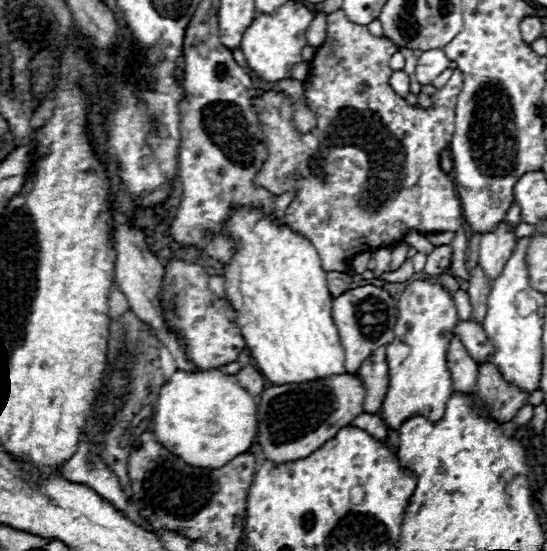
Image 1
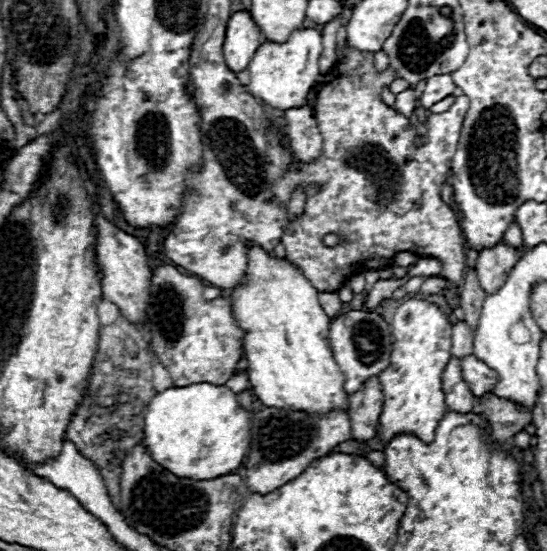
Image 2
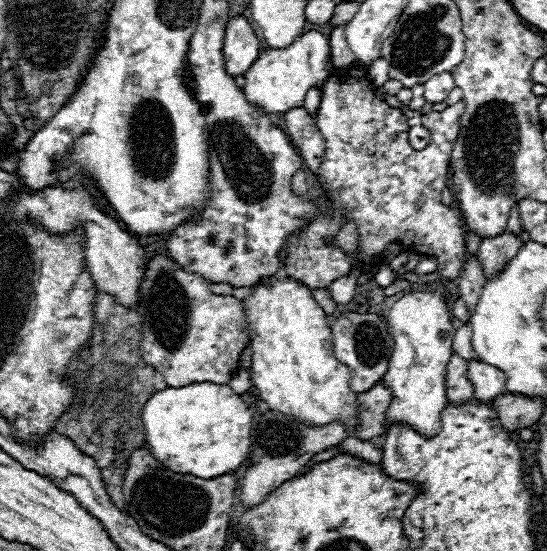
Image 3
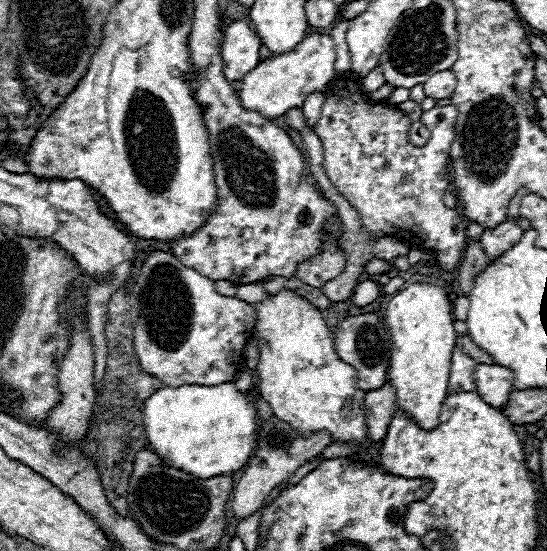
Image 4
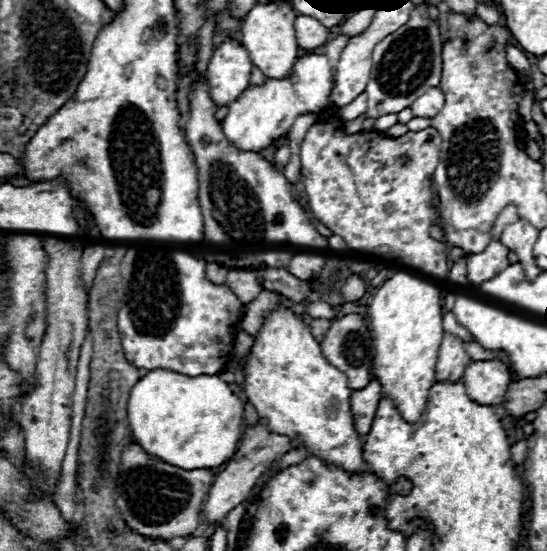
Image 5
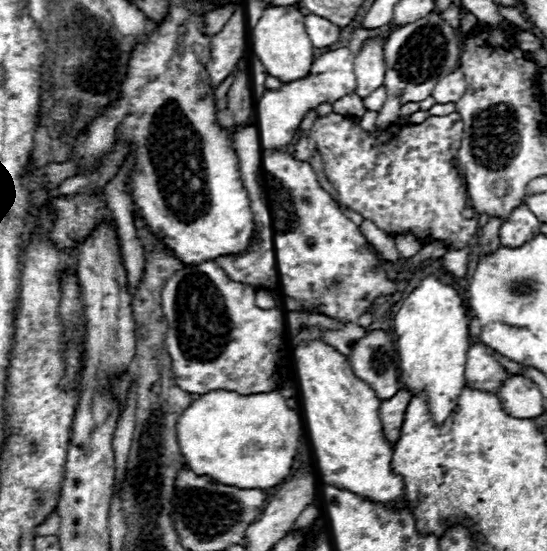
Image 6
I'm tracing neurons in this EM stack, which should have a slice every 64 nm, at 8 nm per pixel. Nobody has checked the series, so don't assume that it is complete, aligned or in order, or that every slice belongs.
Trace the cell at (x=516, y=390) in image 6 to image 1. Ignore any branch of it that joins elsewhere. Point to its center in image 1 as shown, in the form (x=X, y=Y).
(x=477, y=342)

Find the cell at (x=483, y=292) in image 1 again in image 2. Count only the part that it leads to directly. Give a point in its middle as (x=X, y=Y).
(x=472, y=296)

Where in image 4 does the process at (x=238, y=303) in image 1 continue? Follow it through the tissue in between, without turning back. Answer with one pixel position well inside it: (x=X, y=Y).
(x=299, y=375)

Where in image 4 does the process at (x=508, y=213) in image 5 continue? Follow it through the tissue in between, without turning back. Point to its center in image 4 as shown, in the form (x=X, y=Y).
(x=514, y=209)

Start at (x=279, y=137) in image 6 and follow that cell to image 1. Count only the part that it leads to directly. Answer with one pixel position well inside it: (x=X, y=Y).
(x=274, y=43)

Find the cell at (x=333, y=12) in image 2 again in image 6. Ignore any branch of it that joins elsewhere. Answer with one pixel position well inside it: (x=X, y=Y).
(x=323, y=33)

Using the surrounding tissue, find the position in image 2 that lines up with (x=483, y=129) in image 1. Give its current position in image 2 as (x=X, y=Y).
(x=485, y=158)

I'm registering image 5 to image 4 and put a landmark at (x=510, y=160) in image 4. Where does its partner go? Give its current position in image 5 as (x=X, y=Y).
(x=495, y=189)

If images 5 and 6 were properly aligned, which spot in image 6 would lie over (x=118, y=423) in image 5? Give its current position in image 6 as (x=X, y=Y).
(x=167, y=447)

